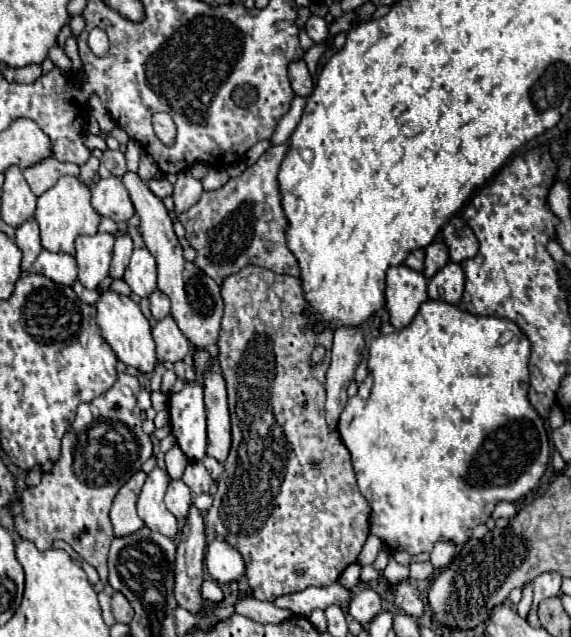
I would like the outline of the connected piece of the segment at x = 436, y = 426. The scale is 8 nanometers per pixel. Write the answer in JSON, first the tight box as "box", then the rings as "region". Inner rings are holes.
{"box":[339,299,549,555],"region":[[[433,299],[421,305],[419,313],[407,327],[391,335],[379,335],[371,341],[369,361],[367,361],[369,377],[359,385],[357,395],[347,401],[347,407],[339,417],[339,433],[345,447],[351,453],[359,491],[373,509],[369,519],[371,533],[383,539],[391,551],[407,551],[409,555],[417,555],[423,551],[433,551],[433,545],[437,541],[451,541],[455,545],[463,545],[471,537],[471,531],[491,517],[499,501],[511,501],[511,503],[519,501],[537,487],[549,463],[549,437],[543,419],[535,413],[533,405],[527,401],[529,355],[531,355],[531,341],[523,337],[523,331],[513,321],[507,321],[505,317],[473,315],[447,301],[433,301]],[[367,387],[369,387],[369,395],[365,397],[363,403],[363,389]]]}

